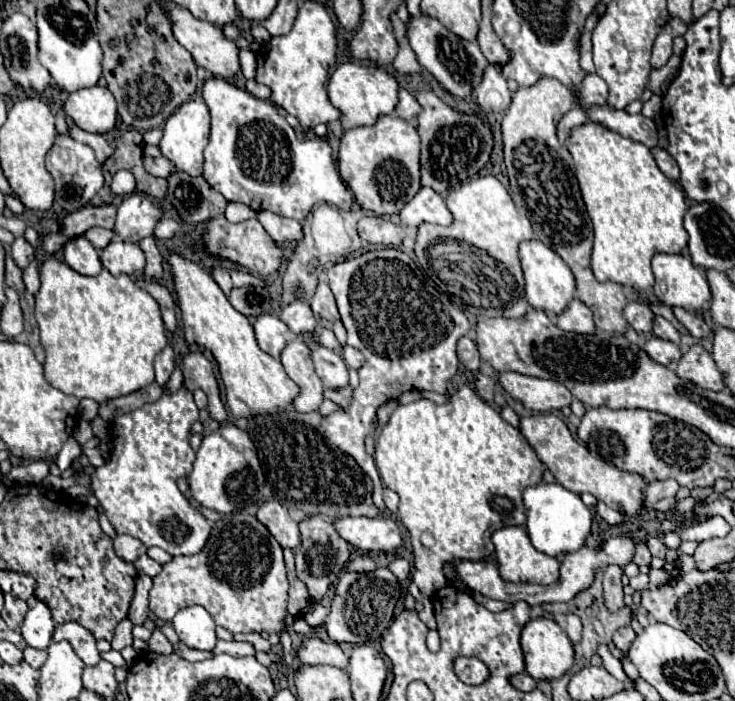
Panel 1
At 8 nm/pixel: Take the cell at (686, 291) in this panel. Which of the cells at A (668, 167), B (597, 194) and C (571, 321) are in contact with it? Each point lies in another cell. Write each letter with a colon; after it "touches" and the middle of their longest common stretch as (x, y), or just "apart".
A: apart
B: touches (651, 265)
C: apart

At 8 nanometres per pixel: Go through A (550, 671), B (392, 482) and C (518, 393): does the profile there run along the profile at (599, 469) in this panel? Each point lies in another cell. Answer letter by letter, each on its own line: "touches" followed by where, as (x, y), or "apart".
A: apart
B: touches (532, 447)
C: touches (545, 412)

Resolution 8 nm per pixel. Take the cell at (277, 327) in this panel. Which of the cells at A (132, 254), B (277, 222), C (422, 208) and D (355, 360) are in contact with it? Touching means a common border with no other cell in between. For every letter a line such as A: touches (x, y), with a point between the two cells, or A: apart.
A: apart
B: apart
C: apart
D: apart

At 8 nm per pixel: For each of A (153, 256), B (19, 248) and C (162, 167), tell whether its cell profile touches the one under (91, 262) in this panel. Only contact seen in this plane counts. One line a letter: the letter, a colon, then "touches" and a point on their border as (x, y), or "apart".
A: apart
B: apart
C: apart

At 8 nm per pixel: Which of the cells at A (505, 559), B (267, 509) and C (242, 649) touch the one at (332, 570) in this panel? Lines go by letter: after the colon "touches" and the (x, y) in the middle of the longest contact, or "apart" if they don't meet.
A: apart
B: touches (300, 536)
C: apart

